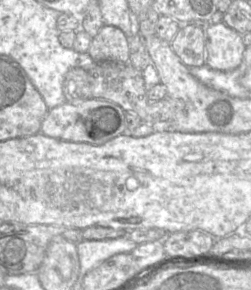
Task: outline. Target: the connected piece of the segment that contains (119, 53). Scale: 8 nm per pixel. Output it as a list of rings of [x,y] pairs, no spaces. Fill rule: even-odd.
[[[103,25],[98,34],[92,38],[88,54],[95,63],[128,62],[130,49],[127,37],[119,28]]]

